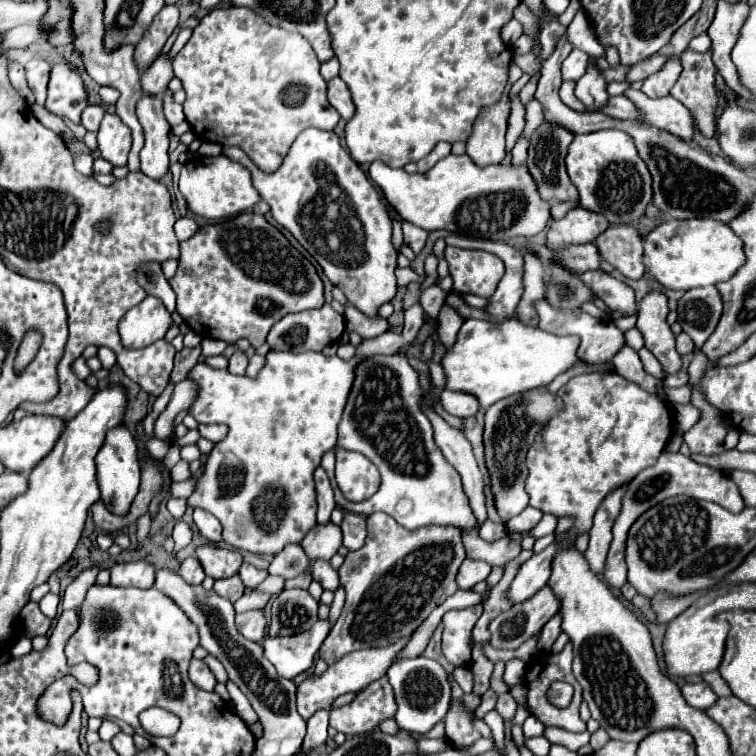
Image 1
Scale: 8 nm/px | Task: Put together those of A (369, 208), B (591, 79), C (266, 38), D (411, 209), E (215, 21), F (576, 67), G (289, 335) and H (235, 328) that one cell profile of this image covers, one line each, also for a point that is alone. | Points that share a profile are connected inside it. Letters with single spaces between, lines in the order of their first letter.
A
B
C E
D
F
G
H

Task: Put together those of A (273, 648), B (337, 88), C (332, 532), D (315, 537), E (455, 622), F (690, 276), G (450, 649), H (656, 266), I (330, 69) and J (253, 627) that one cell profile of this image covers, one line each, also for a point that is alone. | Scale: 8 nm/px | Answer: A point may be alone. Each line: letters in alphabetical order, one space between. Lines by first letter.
A
B
C D
E G
F H
I
J

